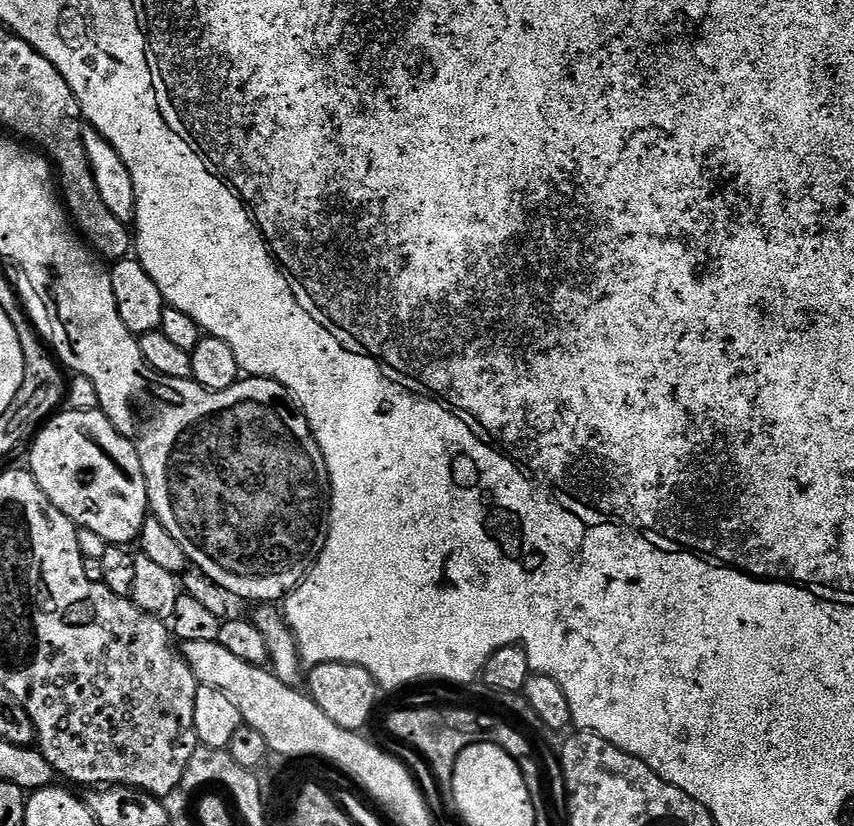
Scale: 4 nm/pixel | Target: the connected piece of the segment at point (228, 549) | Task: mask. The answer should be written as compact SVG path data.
M253 376L251 378L241 378L237 380L234 386L230 386L230 390L206 390L197 380L183 380L182 378L166 378L159 377L155 381L157 384L152 388L152 396L156 399L156 409L152 412L152 421L145 426L140 432L140 437L135 437L136 453L142 462L142 474L146 478L146 490L148 491L148 502L150 505L151 515L157 516L162 522L162 526L166 526L166 530L170 530L170 534L174 534L174 538L178 542L178 546L182 546L182 550L188 555L189 565L195 571L206 574L206 578L210 578L214 582L218 582L218 586L222 586L222 590L228 592L229 597L240 600L256 600L255 602L280 602L285 599L298 585L308 571L312 569L313 564L320 559L322 550L326 546L326 538L328 537L328 528L332 524L332 480L328 477L328 467L326 466L326 458L322 454L322 450L318 446L318 442L314 438L312 428L308 424L308 420L304 416L304 410L292 398L292 393L288 389L283 388L278 382L273 380L265 380L262 376Z

